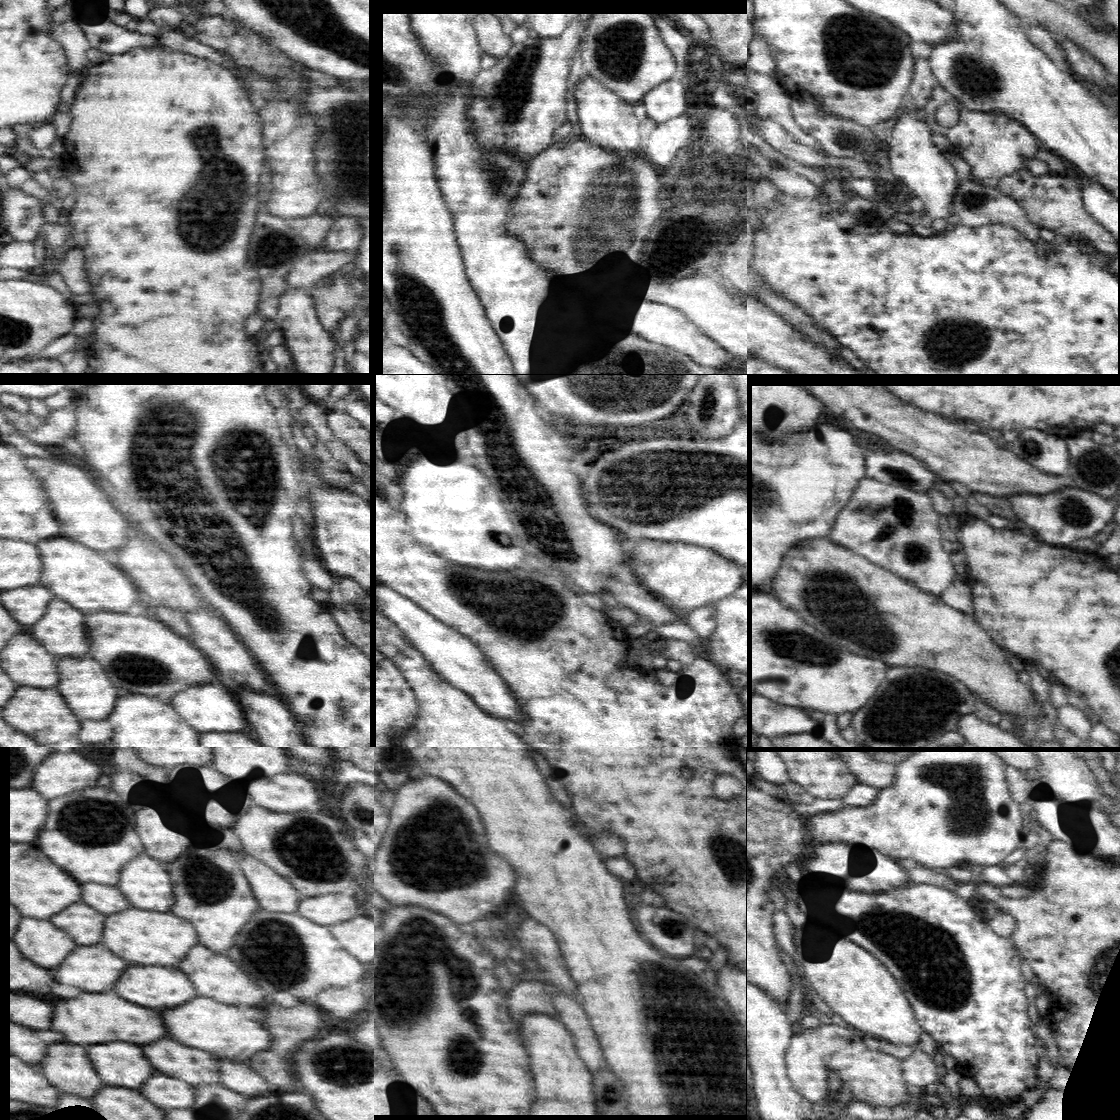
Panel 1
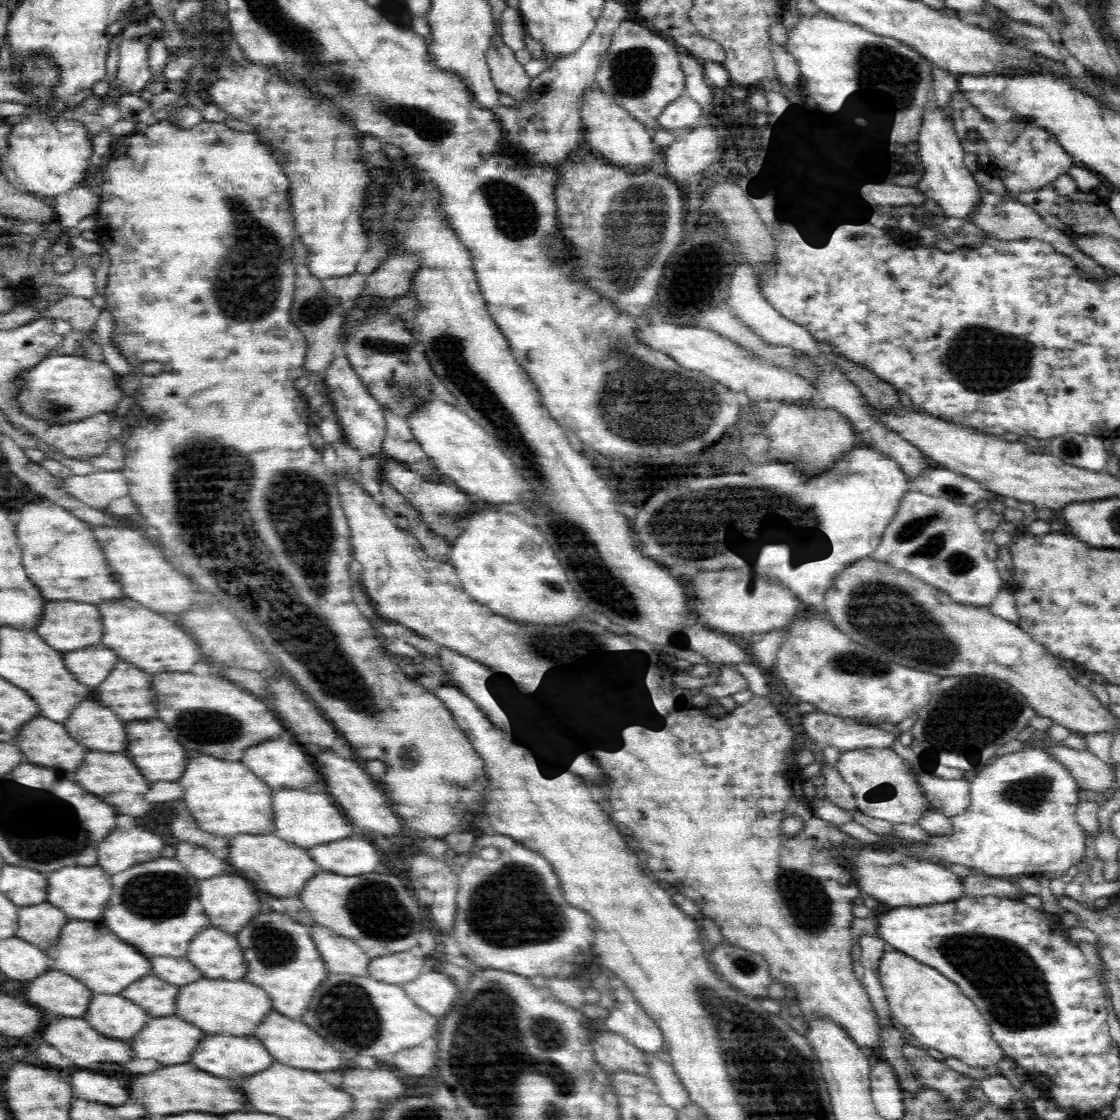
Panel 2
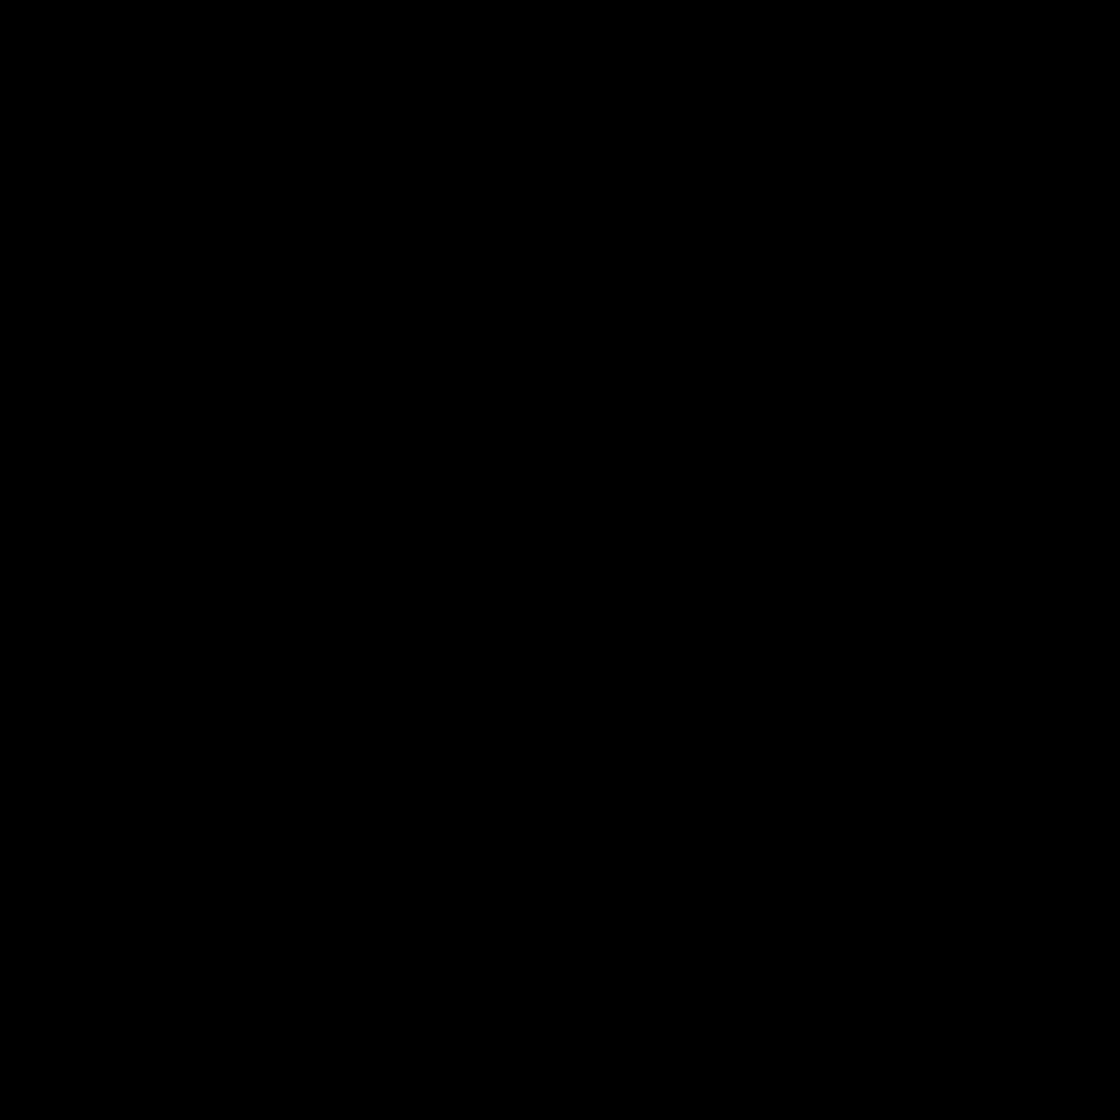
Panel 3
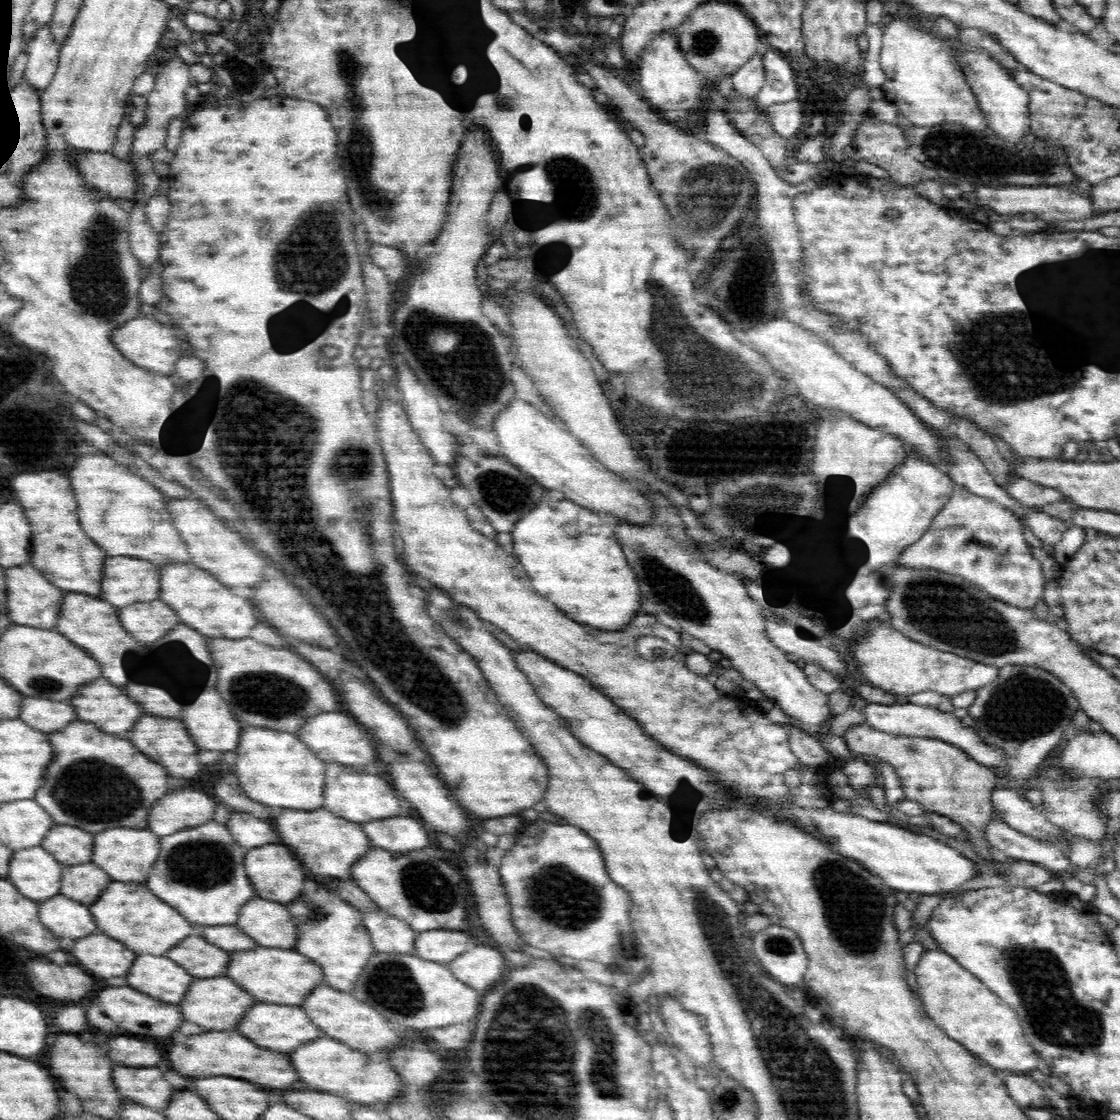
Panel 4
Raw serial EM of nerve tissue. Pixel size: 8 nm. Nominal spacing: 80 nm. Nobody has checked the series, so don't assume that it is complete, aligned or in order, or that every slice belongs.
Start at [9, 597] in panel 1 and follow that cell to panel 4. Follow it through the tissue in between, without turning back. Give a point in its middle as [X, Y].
[150, 622]

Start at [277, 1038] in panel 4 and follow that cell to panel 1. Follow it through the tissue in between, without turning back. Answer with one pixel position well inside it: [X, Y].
[155, 986]

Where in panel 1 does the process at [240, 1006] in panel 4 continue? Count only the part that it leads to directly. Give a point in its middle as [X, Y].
[92, 968]

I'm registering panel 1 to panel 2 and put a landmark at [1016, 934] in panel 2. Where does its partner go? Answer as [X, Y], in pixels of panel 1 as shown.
[943, 918]

